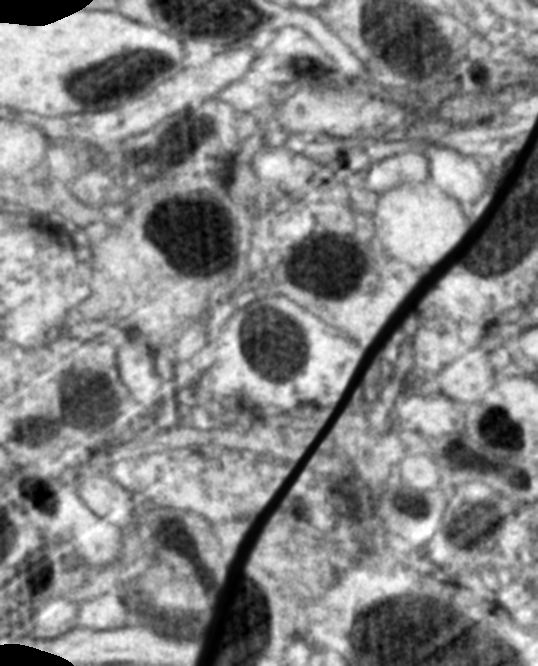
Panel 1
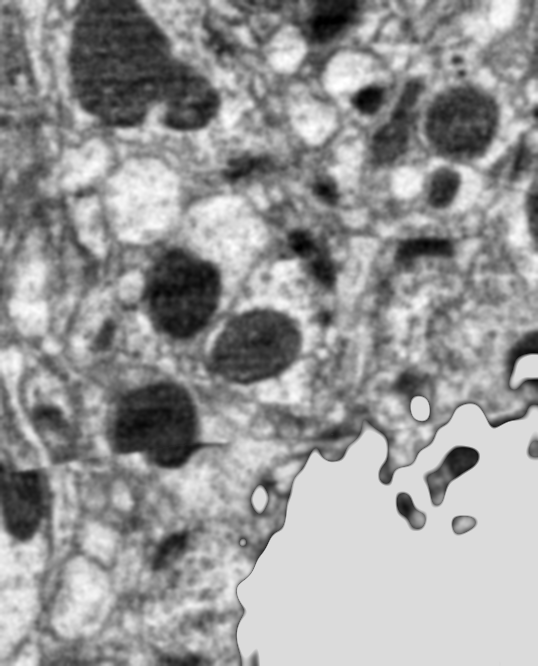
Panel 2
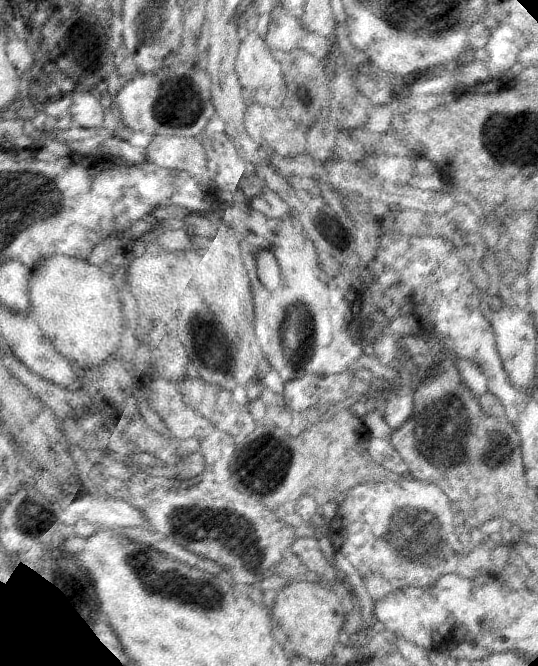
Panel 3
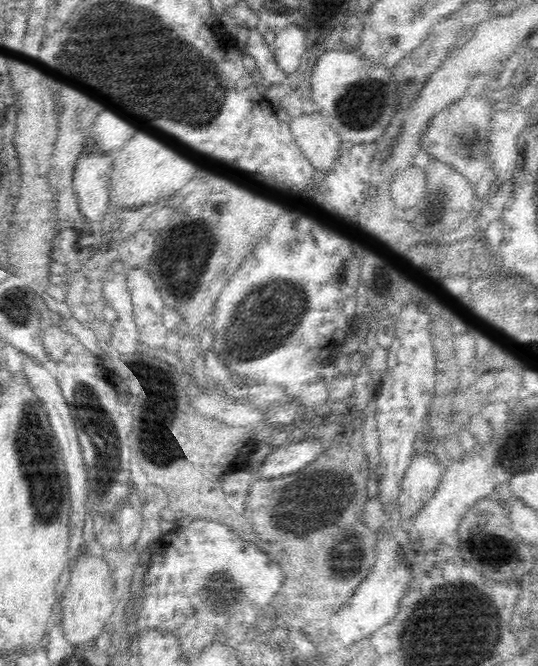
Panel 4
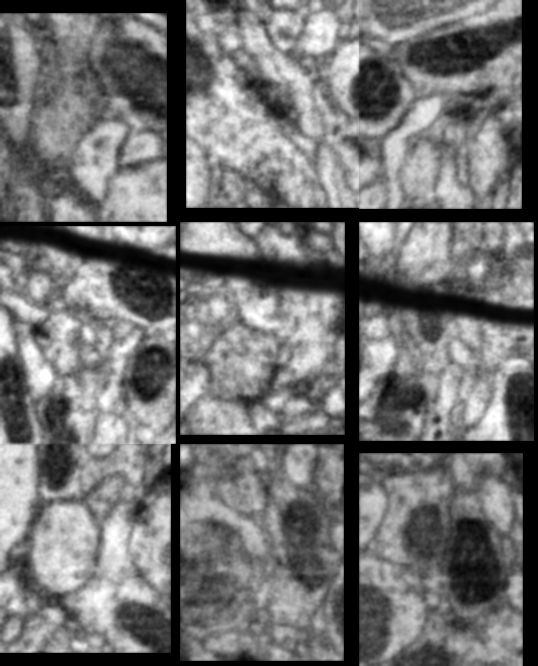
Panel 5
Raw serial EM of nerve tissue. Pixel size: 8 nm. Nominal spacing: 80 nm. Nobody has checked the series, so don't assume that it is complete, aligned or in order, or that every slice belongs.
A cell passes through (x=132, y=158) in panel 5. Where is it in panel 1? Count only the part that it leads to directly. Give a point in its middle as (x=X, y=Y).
(x=460, y=176)

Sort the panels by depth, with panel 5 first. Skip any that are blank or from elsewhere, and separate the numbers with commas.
5, 3, 4, 1, 2

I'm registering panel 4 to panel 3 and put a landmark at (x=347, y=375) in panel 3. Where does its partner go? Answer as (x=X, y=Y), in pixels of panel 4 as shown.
(x=282, y=395)

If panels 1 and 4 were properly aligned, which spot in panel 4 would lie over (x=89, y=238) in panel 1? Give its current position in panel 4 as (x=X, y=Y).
(x=168, y=521)

